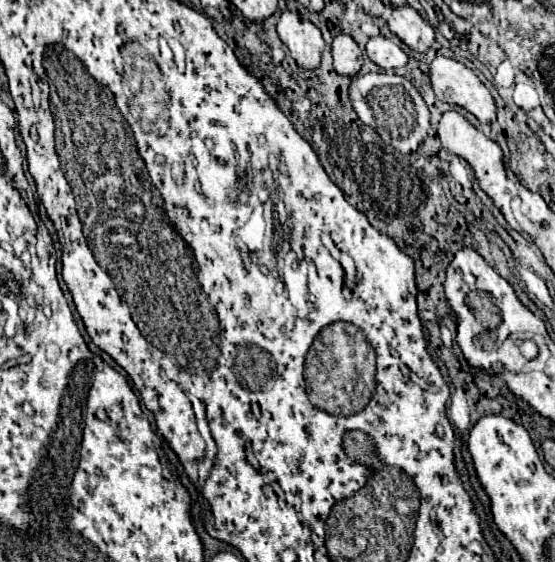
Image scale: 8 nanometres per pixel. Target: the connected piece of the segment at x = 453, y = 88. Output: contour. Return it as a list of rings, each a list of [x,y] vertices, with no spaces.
[[[436,57],[430,63],[430,81],[440,101],[466,109],[480,123],[496,121],[494,99],[472,69],[448,57]]]

